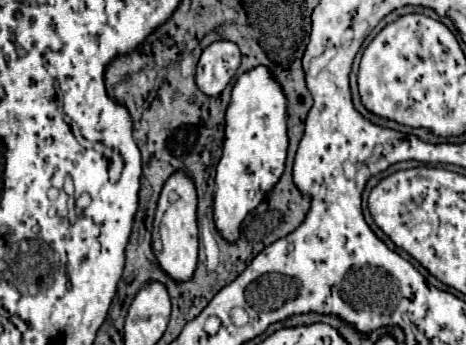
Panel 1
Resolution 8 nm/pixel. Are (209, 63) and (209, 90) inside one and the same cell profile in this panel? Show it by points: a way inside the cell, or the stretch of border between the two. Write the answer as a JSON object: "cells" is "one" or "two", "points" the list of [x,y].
{"cells":"one","points":[[208,77]]}

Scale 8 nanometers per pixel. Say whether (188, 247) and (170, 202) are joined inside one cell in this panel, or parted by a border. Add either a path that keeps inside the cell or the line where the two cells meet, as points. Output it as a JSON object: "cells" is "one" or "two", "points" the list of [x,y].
{"cells":"one","points":[[177,225]]}

